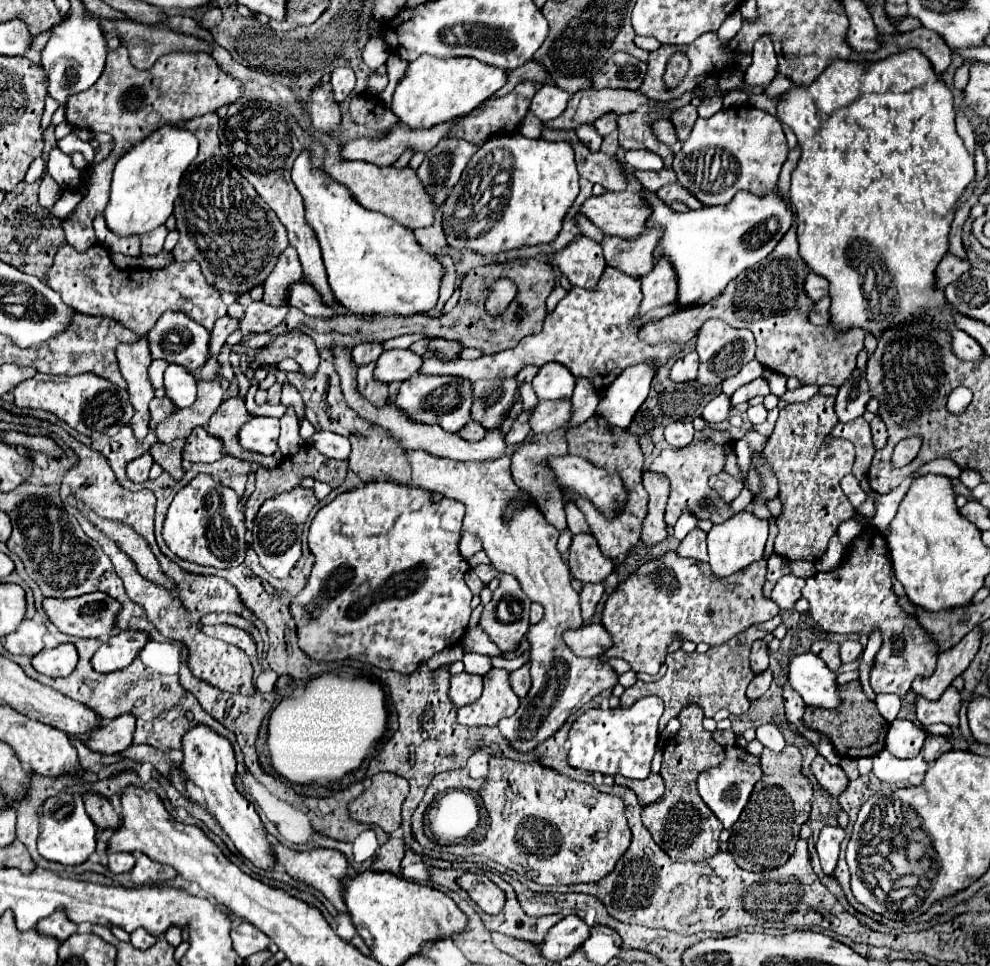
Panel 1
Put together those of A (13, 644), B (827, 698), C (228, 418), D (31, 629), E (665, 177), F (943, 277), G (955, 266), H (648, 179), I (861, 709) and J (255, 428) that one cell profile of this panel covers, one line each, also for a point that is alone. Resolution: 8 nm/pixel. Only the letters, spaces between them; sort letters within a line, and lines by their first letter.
A D
B
C
E H
F G
I
J

